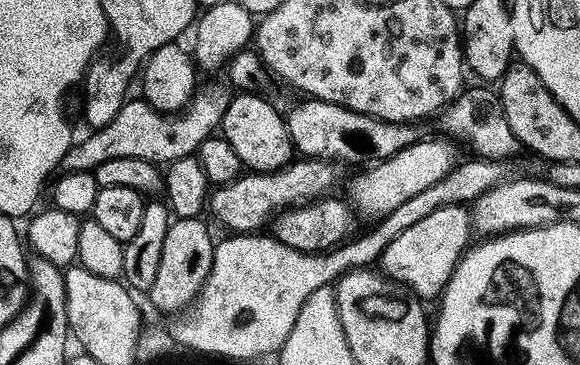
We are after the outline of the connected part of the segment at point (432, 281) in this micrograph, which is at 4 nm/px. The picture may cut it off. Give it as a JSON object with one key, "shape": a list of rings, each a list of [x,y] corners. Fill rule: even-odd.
{"shape":[[[463,205],[443,206],[406,228],[385,247],[381,256],[382,272],[406,285],[420,299],[438,298],[468,248],[470,237],[473,237],[470,212]]]}

